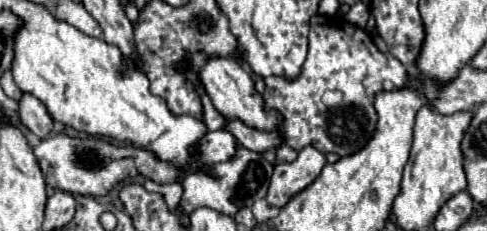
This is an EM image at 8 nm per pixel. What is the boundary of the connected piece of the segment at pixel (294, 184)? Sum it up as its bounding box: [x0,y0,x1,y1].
[267,147,325,207]

